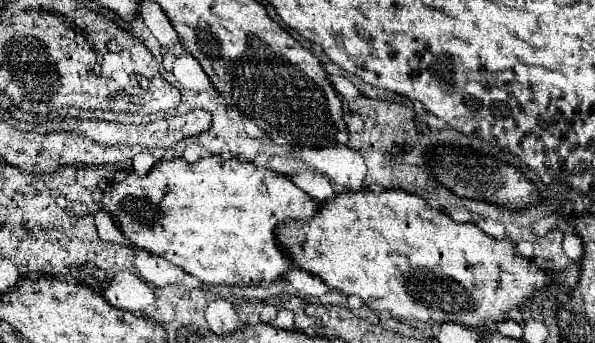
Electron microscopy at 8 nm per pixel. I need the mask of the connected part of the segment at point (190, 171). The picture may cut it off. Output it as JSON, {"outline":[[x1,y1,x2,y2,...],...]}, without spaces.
{"outline":[[207,156,199,162,187,164,183,158,169,162,157,162,147,176,129,172,121,180,111,180,111,186,103,192,101,206,109,210,117,220,125,238,137,248,149,250,171,264,183,268,187,274,199,278,203,284,271,284,285,276,287,270,295,268,289,254,277,242,277,230,289,220,309,220,321,204,309,198,299,186,269,168,255,166,251,162,239,162,237,158,219,160,219,156]]}

